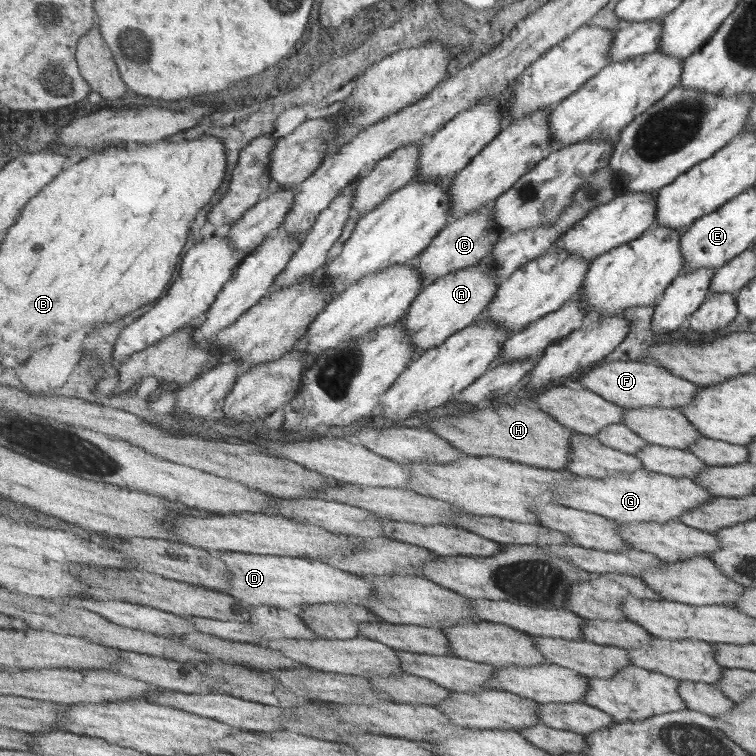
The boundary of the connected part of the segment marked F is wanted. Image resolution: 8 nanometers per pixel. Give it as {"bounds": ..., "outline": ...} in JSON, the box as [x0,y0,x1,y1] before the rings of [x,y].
{"bounds":[575,361,702,409],"outline":[[[615,361],[602,362],[579,374],[575,380],[585,389],[591,389],[599,393],[607,400],[627,409],[639,409],[642,407],[660,407],[667,409],[681,409],[691,405],[696,396],[702,390],[698,384],[690,380],[675,376],[666,368],[659,368],[656,364],[647,364],[641,361]]]}

